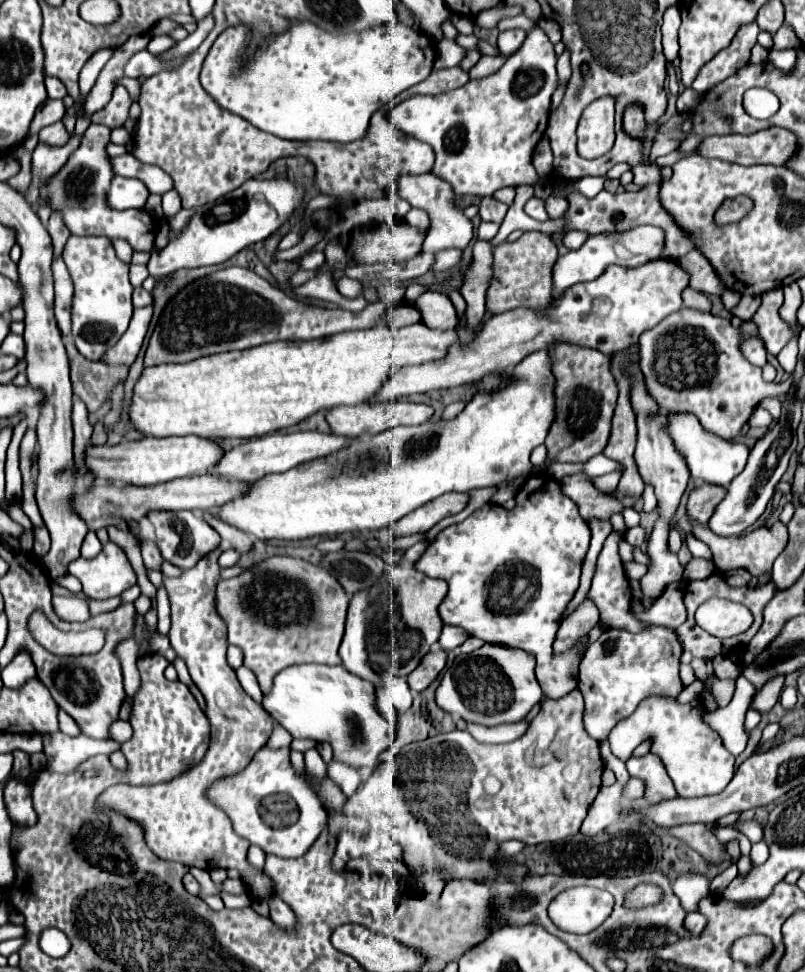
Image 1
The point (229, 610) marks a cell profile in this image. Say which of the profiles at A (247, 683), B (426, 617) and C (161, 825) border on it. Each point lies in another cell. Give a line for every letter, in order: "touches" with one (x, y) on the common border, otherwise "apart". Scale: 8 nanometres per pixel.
A: touches (256, 678)
B: touches (344, 631)
C: touches (219, 613)

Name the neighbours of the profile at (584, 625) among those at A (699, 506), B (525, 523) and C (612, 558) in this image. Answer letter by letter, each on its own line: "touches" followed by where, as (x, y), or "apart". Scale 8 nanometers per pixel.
A: apart
B: touches (568, 648)
C: touches (595, 606)

